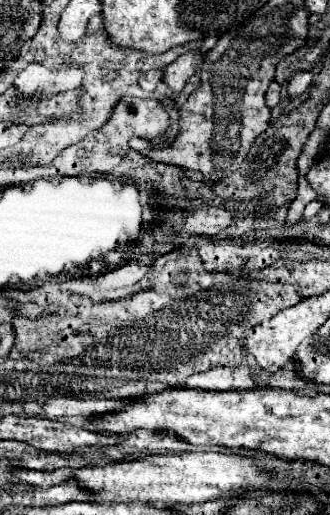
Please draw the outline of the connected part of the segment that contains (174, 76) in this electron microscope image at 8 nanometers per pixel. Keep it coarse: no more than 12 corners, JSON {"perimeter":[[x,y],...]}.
{"perimeter":[[185,53],[163,71],[163,81],[181,93],[203,53]]}

